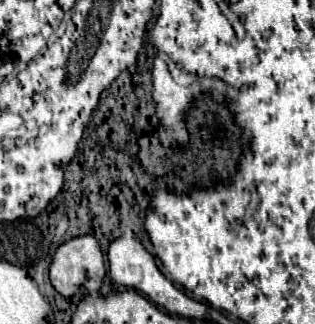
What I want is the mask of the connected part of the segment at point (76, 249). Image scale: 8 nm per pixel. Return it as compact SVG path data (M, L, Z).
M84 235L84 237L76 237L66 241L64 245L58 247L54 261L50 265L50 281L54 285L54 289L62 295L62 297L72 297L76 293L90 293L90 291L98 291L102 287L102 281L106 277L106 267L104 267L104 255L100 251L98 241L92 235Z

